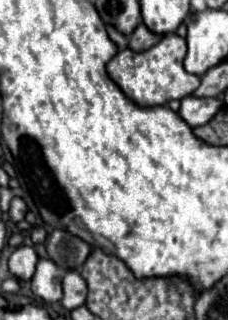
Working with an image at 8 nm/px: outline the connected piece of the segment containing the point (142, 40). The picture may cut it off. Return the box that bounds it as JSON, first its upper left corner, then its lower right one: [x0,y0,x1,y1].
[129,23,163,51]

